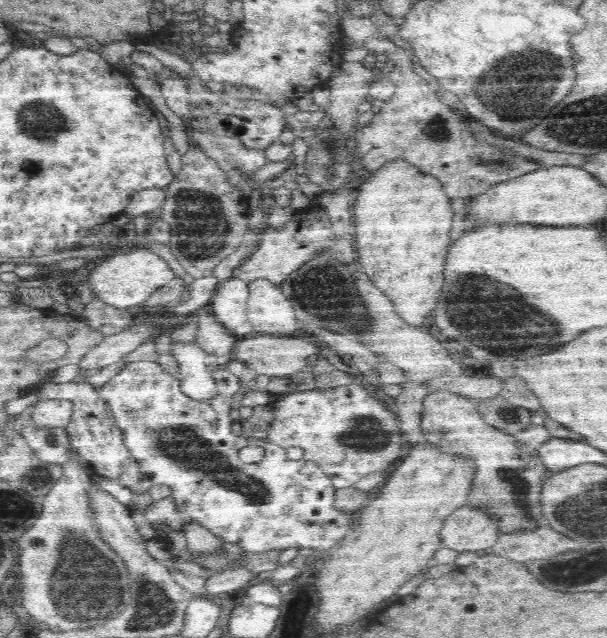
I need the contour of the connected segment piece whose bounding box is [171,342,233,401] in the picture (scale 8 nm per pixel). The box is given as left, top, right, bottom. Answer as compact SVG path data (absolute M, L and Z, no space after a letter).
M172 342L171 353L180 367L180 386L186 396L194 400L210 400L218 394L214 386L212 373L216 368L226 369L232 355L210 356L207 352L200 350L196 344L182 344Z

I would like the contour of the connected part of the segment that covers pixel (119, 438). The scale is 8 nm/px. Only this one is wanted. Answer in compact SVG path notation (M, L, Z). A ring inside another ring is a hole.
M53 382L42 383L41 385L32 388L32 392L38 388L36 395L42 399L68 399L72 401L73 413L70 422L65 426L69 439L72 440L71 446L77 450L80 458L89 467L91 473L98 476L104 476L108 480L116 480L122 486L130 487L132 484L140 481L140 464L130 454L130 451L123 444L123 435L120 428L116 424L112 411L109 409L107 403L103 400L98 392L98 388L92 386L90 383L69 383L56 384Z

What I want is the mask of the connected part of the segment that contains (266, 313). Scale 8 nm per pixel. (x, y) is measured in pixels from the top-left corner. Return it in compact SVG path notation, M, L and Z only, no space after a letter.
M258 278L249 282L248 287L247 315L256 332L292 335L300 328L291 302L278 285Z

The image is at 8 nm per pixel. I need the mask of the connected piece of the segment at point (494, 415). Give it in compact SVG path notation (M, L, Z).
M496 396L496 398L488 400L488 402L480 402L476 408L482 414L486 424L490 424L490 426L498 428L498 430L506 430L511 435L515 435L514 430L520 430L520 426L526 426L526 428L532 426L530 421L532 412L528 412L524 408L520 408L516 412L513 406L510 406L508 401L500 398L500 396Z

